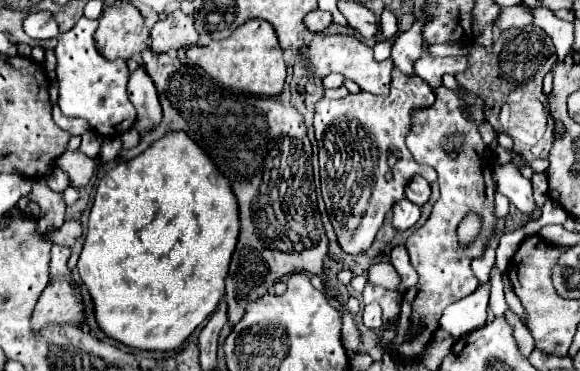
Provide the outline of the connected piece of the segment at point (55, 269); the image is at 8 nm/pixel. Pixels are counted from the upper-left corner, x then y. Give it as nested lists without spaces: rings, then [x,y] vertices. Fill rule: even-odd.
[[[54,244],[52,246],[52,260],[50,260],[50,282],[42,292],[34,316],[32,328],[40,330],[46,324],[76,324],[80,326],[82,320],[82,300],[76,292],[74,278],[66,268],[66,262],[72,254],[72,248]]]

